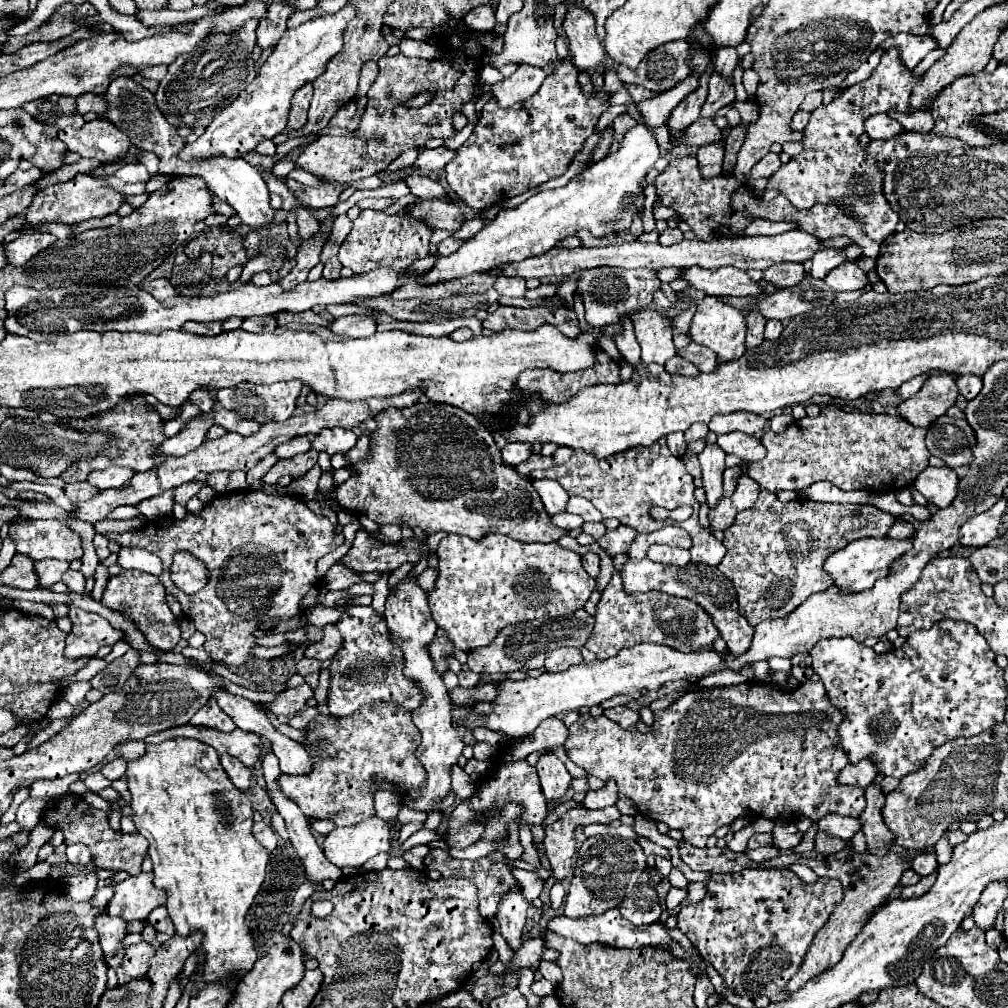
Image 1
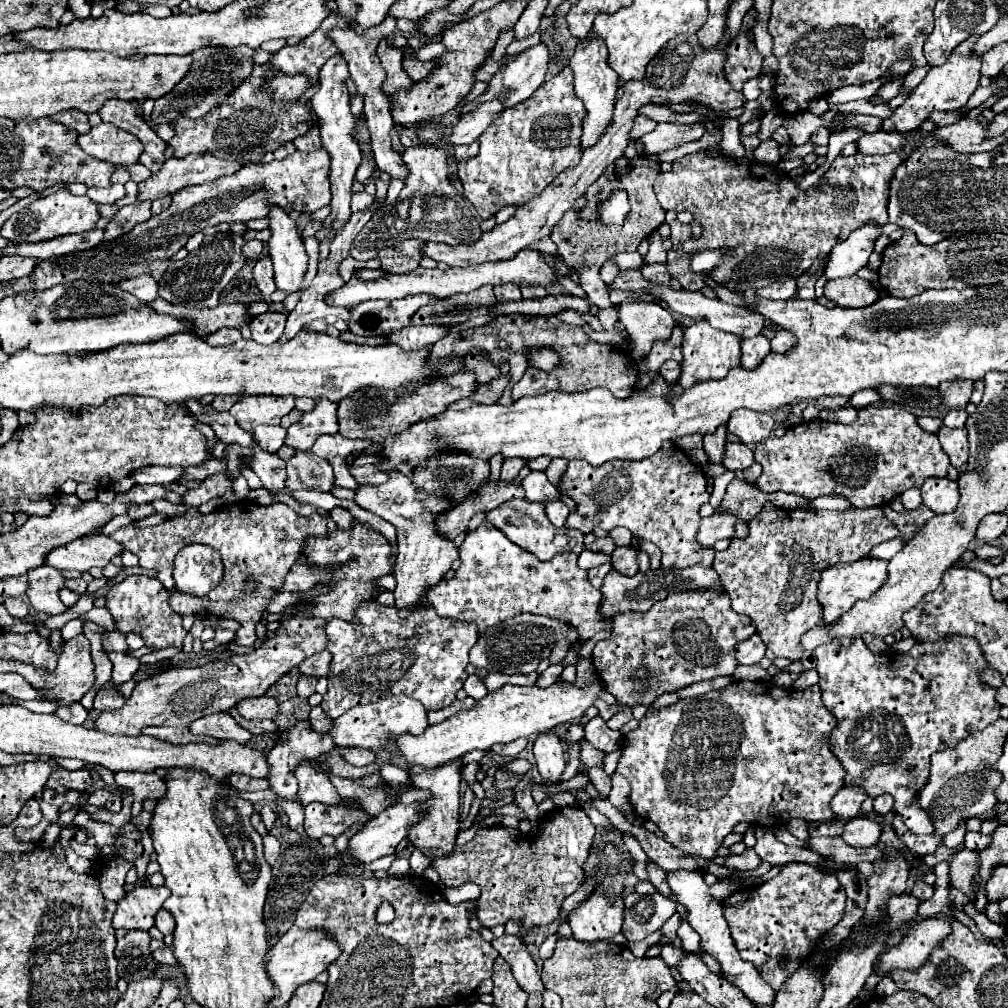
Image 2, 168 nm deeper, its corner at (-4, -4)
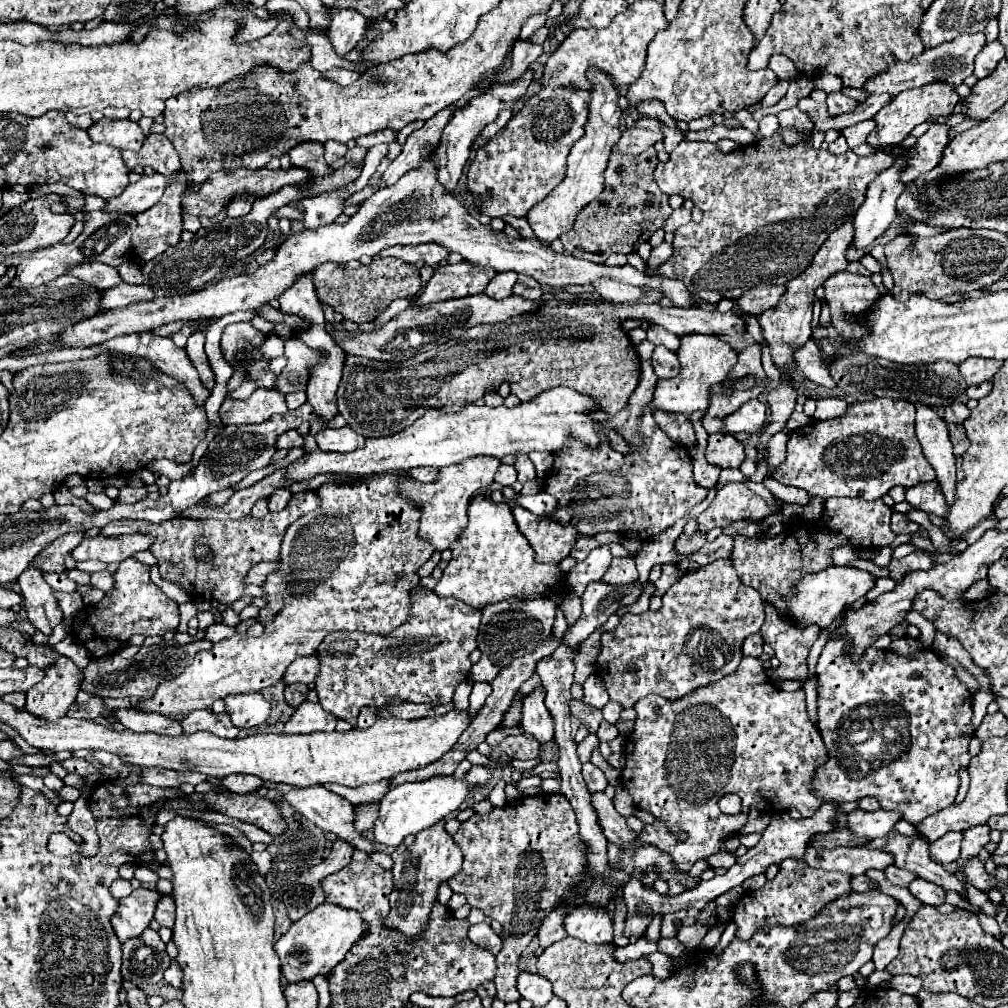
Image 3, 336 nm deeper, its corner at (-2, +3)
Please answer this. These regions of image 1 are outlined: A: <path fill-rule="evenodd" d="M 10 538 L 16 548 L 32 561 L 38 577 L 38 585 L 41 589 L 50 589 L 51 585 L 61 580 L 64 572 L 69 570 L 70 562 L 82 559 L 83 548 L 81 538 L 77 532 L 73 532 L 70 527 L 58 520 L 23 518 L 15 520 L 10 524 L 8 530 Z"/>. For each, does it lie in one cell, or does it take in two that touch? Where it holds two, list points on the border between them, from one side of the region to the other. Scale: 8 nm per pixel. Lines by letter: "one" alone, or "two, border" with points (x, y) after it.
A: two, border (35, 561), (50, 557), (56, 560), (70, 561)

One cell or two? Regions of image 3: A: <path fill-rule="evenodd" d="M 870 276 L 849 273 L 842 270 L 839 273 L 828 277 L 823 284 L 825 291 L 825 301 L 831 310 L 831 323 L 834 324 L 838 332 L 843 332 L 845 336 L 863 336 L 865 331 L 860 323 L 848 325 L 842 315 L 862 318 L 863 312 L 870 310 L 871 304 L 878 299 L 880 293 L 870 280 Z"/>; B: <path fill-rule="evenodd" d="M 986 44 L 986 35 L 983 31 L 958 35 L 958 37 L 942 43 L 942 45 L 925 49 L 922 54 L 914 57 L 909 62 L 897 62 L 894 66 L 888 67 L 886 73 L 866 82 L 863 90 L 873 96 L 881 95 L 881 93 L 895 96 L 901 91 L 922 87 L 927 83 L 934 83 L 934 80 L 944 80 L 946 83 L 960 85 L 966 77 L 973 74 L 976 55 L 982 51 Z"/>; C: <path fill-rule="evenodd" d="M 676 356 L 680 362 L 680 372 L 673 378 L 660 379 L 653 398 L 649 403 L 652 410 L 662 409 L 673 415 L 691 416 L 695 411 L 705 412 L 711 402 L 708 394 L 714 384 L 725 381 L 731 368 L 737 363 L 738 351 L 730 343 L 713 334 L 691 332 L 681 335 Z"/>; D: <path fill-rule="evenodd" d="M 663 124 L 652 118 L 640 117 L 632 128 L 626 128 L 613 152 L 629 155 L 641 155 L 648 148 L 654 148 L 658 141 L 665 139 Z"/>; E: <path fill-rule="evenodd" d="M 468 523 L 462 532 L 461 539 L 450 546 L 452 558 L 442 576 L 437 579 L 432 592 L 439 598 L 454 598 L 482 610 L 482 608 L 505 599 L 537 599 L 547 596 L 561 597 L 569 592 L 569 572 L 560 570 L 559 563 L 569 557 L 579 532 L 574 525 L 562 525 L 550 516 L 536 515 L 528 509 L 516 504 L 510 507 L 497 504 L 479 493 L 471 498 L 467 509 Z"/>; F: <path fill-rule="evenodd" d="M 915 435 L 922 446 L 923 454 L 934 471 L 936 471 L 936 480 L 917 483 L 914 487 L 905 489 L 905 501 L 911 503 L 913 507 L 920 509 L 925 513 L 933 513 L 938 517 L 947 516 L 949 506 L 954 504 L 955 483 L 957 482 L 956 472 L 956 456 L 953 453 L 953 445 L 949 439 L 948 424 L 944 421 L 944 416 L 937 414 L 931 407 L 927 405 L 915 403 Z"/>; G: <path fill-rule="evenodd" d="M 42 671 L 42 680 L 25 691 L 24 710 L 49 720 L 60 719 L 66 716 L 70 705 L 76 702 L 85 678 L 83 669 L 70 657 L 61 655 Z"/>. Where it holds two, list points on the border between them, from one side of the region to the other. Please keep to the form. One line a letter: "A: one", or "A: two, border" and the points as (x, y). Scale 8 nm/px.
A: one
B: one
C: one
D: one
E: two, border (511, 508), (514, 524), (533, 550), (534, 557), (545, 563), (558, 563)
F: two, border (936, 479), (942, 493), (948, 506)
G: one

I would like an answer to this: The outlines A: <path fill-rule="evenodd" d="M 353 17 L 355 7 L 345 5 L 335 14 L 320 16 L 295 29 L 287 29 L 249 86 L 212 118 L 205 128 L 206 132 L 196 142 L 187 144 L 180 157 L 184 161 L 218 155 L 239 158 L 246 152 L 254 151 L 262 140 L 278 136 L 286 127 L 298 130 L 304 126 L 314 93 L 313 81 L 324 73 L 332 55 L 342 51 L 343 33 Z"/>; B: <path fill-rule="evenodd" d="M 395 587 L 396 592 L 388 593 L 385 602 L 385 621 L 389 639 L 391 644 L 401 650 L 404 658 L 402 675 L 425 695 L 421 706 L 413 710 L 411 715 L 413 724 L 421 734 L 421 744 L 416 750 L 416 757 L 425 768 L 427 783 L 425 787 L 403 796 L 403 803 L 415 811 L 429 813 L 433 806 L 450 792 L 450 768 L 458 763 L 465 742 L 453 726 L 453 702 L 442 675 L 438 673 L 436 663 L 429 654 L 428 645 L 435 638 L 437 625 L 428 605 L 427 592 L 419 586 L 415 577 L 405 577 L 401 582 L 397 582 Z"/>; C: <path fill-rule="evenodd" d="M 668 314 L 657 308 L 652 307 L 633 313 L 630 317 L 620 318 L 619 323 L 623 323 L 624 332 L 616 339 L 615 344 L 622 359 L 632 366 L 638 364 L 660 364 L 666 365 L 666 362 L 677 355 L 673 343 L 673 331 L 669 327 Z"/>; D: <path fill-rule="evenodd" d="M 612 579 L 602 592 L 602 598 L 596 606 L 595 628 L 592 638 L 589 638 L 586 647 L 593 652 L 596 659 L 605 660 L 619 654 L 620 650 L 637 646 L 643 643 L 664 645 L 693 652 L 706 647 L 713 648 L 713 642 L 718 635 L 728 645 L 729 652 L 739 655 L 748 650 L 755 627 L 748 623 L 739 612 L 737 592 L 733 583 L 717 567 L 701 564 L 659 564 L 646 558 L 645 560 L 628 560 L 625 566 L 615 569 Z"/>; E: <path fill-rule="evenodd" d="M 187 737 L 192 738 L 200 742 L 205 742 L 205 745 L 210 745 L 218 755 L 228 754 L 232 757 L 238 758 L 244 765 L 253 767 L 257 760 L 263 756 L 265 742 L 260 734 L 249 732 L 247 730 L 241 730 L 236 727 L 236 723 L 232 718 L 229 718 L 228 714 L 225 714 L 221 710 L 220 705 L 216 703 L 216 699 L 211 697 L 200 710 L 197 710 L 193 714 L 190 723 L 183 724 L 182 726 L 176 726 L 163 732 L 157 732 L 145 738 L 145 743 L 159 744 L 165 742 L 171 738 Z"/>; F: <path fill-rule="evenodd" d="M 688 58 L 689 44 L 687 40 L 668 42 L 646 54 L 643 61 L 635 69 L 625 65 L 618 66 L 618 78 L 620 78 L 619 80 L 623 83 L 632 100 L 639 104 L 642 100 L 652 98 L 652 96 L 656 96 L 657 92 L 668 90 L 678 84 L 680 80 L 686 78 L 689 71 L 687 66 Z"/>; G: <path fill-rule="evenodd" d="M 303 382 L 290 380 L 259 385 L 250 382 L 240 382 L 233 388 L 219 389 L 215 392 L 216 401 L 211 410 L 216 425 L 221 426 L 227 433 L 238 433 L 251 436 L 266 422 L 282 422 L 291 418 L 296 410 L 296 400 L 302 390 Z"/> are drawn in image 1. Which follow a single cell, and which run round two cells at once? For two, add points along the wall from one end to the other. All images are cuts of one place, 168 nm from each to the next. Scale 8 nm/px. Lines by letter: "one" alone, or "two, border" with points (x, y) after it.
A: two, border (312, 82), (308, 81), (303, 84), (291, 96), (290, 109), (286, 120), (287, 126)
B: one
C: two, border (629, 317), (635, 339), (640, 348), (641, 363)
D: two, border (619, 569), (623, 587), (628, 592), (656, 589), (690, 599), (711, 619), (719, 634)
E: two, border (189, 723), (205, 725), (225, 732), (236, 728)
F: two, border (623, 83), (625, 81), (636, 83), (655, 93)
G: two, border (216, 399), (221, 405), (242, 417), (255, 420), (260, 425)

